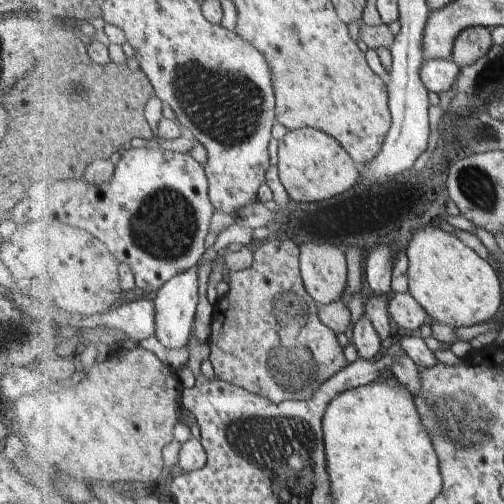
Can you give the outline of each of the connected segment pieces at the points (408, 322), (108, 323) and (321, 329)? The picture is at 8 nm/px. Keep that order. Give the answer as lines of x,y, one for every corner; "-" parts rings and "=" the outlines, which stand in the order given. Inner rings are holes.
407,291
406,293
397,293
389,300
390,315
397,326
410,330
413,333
418,331
423,324
429,323
431,316
424,306
=
153,299
117,304
103,318
106,328
125,331
129,338
137,341
156,334
156,306
=
281,234
268,237
267,242
256,250
253,264
248,269
225,271
223,280
229,286
229,290
221,297
217,298
217,302
213,304
212,331
208,343
211,348
209,360
214,367
216,375
221,380
239,385
240,387
245,387
253,393
265,396
265,398
270,398
274,403
285,402
291,399
310,399
325,381
328,381
332,376
335,376
335,374
339,373
340,370
343,370
350,364
347,362
347,358
345,358
345,352
343,352
339,340
337,340
337,332
329,328
324,322
321,322
320,314
318,313
319,304
306,289
300,269
300,247
301,246
297,246
291,238
283,238

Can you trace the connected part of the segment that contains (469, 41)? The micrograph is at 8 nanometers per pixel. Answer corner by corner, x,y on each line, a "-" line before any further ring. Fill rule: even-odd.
486,26
469,27
457,37
452,59
461,68
465,68
485,56
492,49
494,43
492,28

